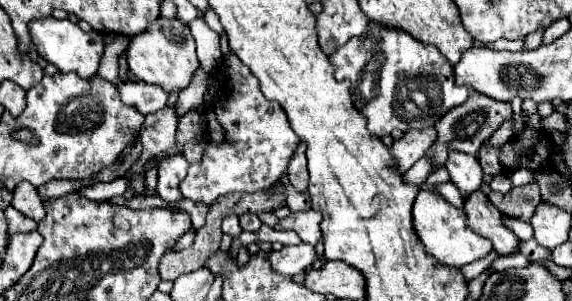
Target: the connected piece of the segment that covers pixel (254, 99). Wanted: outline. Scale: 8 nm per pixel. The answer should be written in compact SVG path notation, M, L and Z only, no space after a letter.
M232 50L224 58L222 76L224 84L214 98L212 108L226 138L222 142L208 142L202 160L188 168L188 174L180 184L184 198L206 206L214 204L218 196L230 192L258 192L272 186L286 172L286 164L290 162L294 148L300 144L288 124L286 112L282 112L282 106L262 96L258 78L250 72L250 68L242 66Z

